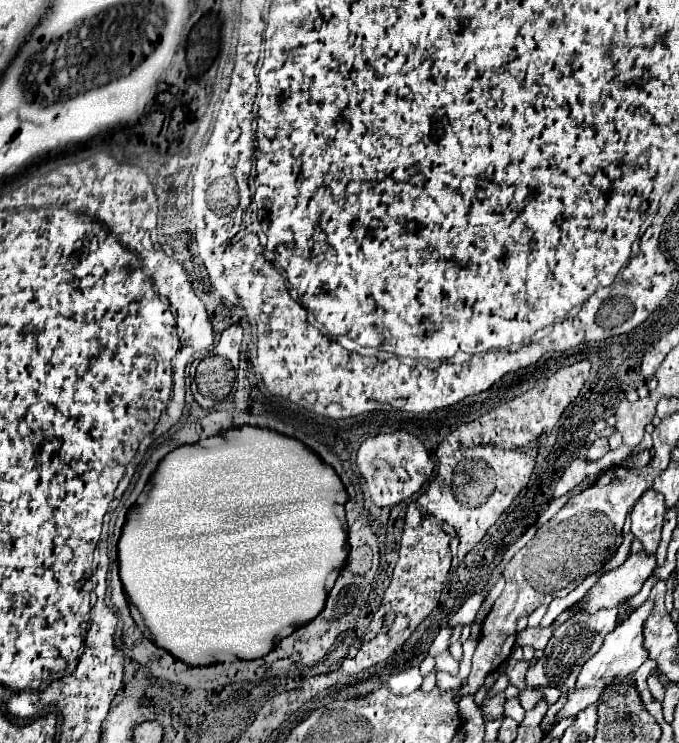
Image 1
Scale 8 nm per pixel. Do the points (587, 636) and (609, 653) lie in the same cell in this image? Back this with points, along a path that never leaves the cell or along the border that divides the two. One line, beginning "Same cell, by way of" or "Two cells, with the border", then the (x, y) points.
Two cells, with the border (568, 690), (575, 688), (577, 677), (583, 665), (595, 653), (599, 652), (599, 649), (603, 646), (605, 635), (611, 634), (618, 624)

